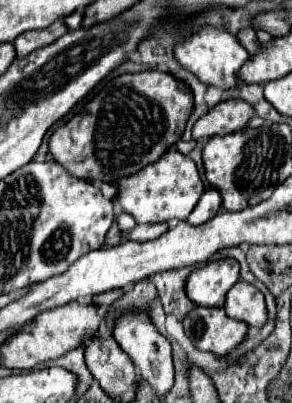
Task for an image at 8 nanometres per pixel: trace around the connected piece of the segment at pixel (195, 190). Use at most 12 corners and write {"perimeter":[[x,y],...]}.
{"perimeter":[[168,149],[116,179],[138,223],[186,219],[204,191],[194,161]]}

